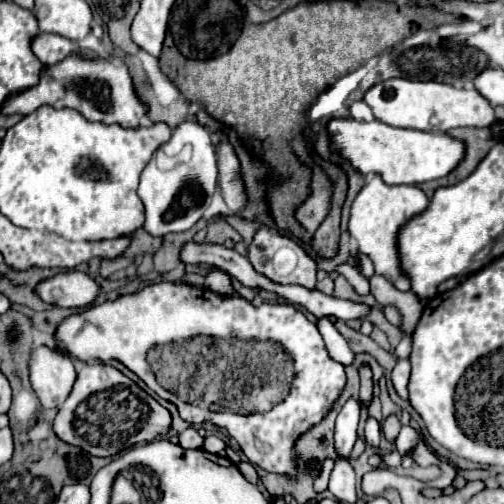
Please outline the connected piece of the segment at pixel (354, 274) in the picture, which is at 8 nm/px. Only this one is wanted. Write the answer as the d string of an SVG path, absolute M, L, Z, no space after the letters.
M341 264L335 271L342 274L358 294L366 296L371 293L368 280L354 266Z

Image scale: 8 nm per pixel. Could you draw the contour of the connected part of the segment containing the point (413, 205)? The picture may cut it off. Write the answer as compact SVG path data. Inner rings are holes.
M371 176L351 206L349 232L357 240L359 252L369 256L375 274L385 276L397 290L411 290L411 280L403 272L399 258L399 228L403 228L407 220L419 216L419 212L425 212L427 204L429 198L417 186L389 186L381 176Z

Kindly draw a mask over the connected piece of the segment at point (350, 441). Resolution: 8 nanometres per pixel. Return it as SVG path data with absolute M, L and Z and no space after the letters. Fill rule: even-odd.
M349 398L343 410L337 416L335 424L335 448L341 456L349 456L357 438L357 422L359 422L359 404L355 398Z

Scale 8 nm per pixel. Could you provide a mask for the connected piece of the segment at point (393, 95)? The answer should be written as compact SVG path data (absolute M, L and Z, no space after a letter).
M389 78L375 86L371 86L363 100L373 110L373 116L389 126L397 128L413 128L425 132L447 132L459 126L475 126L487 128L495 122L495 114L491 104L475 90L453 88L451 84L441 84L435 80L415 82L407 78Z

